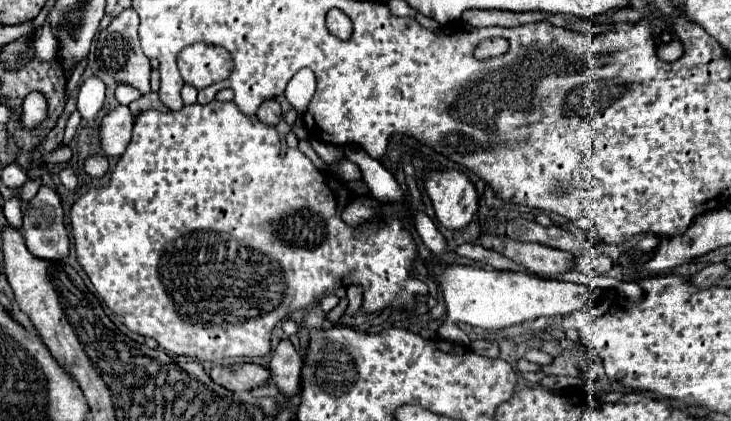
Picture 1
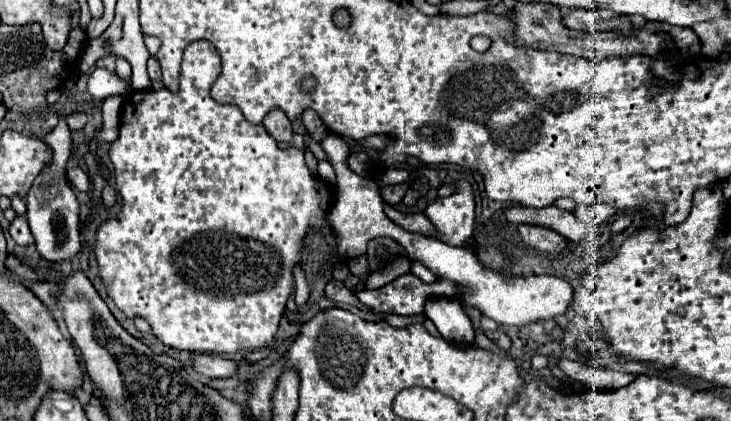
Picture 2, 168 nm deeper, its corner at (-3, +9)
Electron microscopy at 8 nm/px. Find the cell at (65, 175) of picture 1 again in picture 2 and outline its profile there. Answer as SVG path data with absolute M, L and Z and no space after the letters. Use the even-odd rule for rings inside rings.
M79 166L77 168L71 168L67 172L67 178L69 178L71 186L78 191L86 192L91 184L89 175L85 174Z

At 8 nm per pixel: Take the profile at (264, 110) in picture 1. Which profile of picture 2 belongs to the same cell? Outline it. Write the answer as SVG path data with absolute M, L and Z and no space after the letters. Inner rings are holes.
M271 110L265 118L263 124L267 132L277 140L277 142L291 142L293 130L291 130L291 120L281 112L281 110Z

